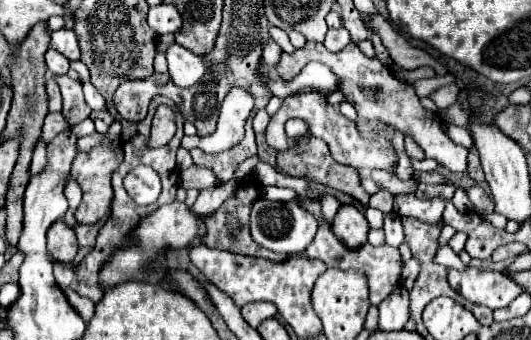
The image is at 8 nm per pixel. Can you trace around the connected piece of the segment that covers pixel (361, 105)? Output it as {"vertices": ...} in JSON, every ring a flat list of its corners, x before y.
{"vertices":[[307,42,303,48,295,50,293,54,283,52,277,62,277,72,281,78,295,78,299,74,299,70,302,70,310,60,329,66,335,74,339,74,339,78,343,78,341,92,345,94,345,98,349,102,353,102,359,118,371,120,371,122,385,122,389,128,395,128,395,130,403,132,405,136,411,136,423,148,427,158,435,158,441,166,445,166,449,170,467,170,467,148,453,144,449,140,449,136,445,134,437,114,435,114,435,118,431,118,431,112,427,112,421,106,413,86,391,76,387,66,381,64,377,58,367,58,357,48,357,44,349,44,341,52,331,54,323,44]]}

